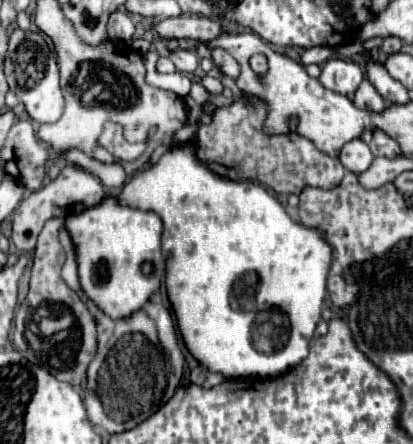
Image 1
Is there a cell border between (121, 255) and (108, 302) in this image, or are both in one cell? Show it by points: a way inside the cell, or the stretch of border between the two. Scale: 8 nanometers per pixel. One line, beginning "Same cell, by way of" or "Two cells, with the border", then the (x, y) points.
Same cell, by way of (115, 279)

